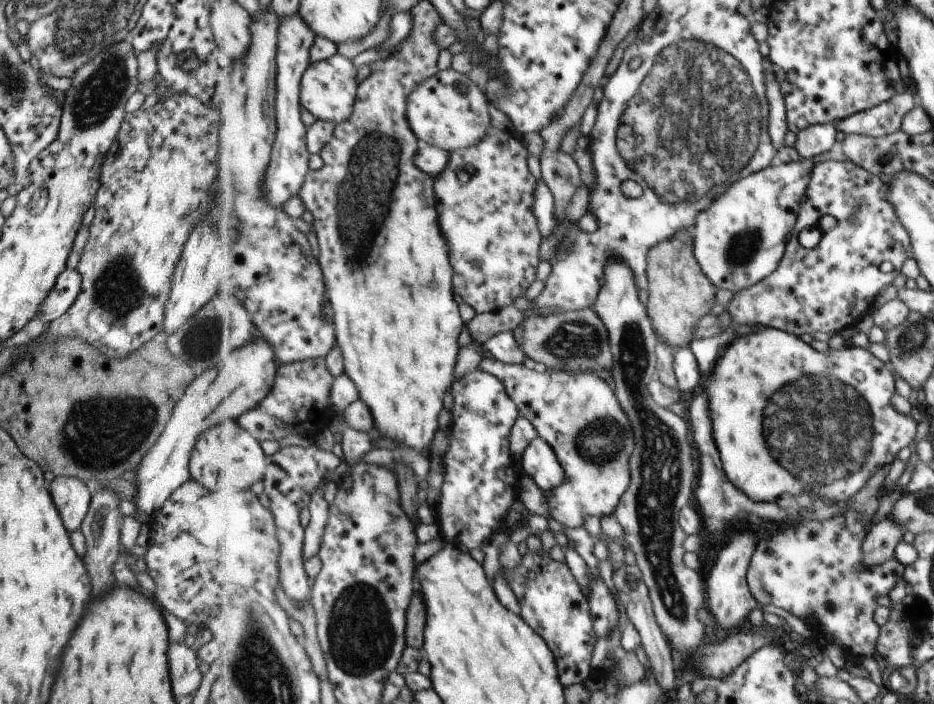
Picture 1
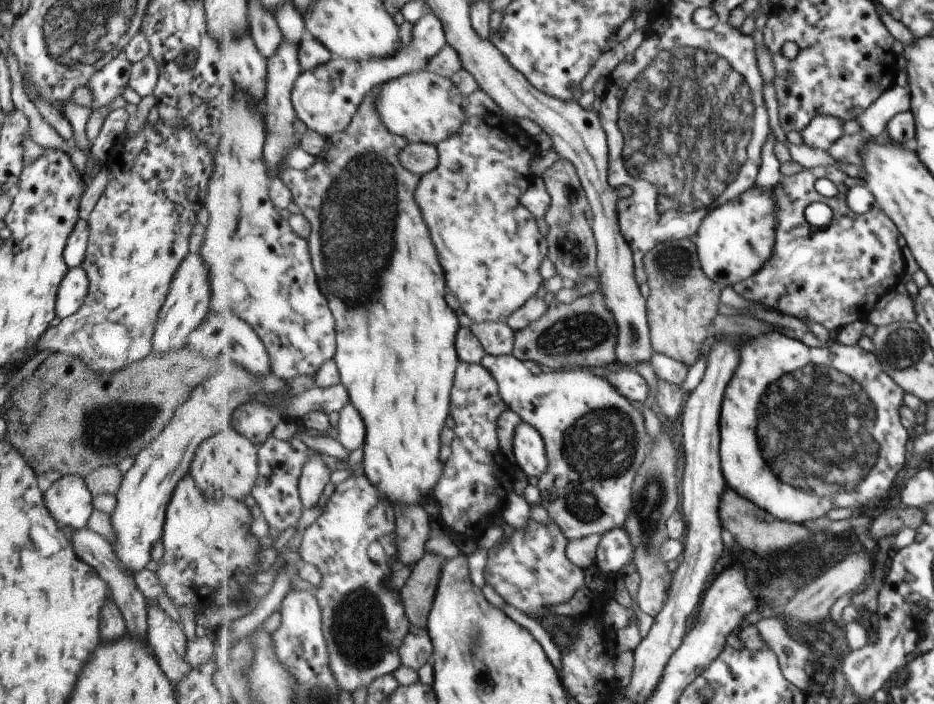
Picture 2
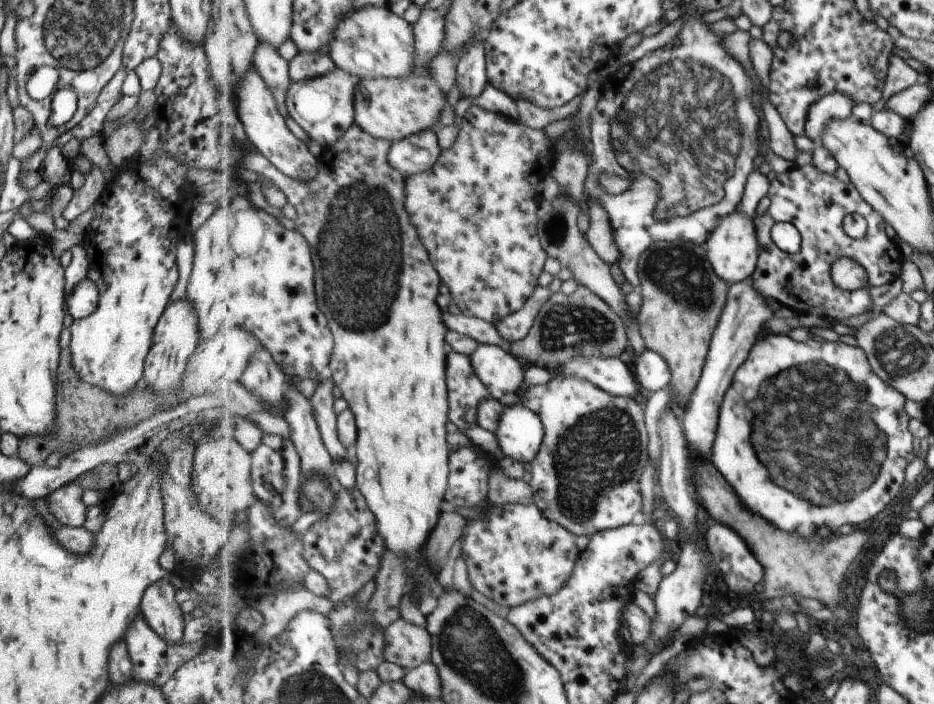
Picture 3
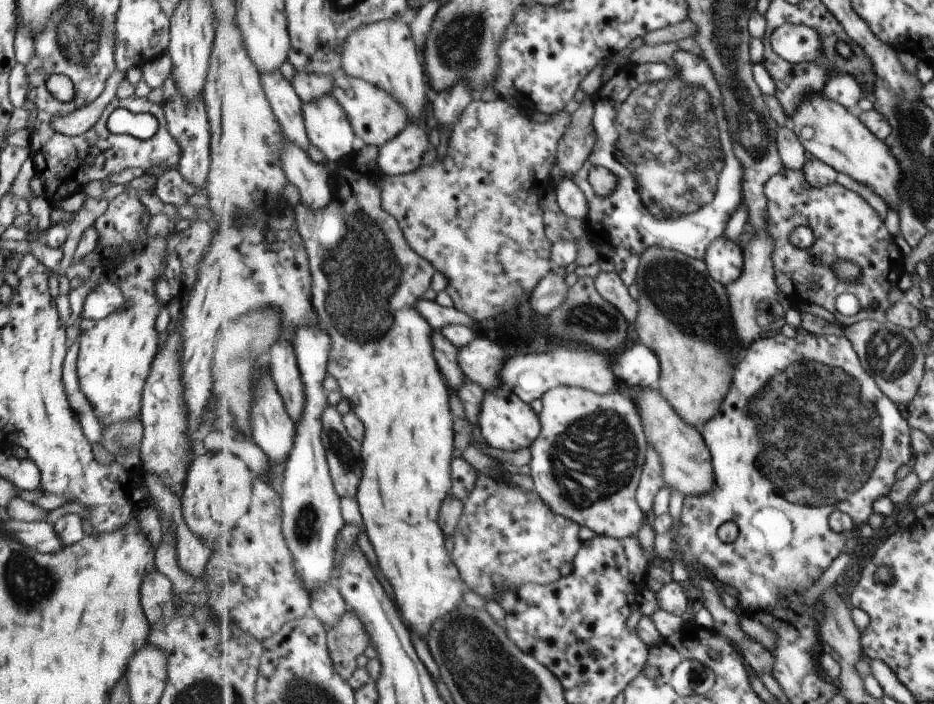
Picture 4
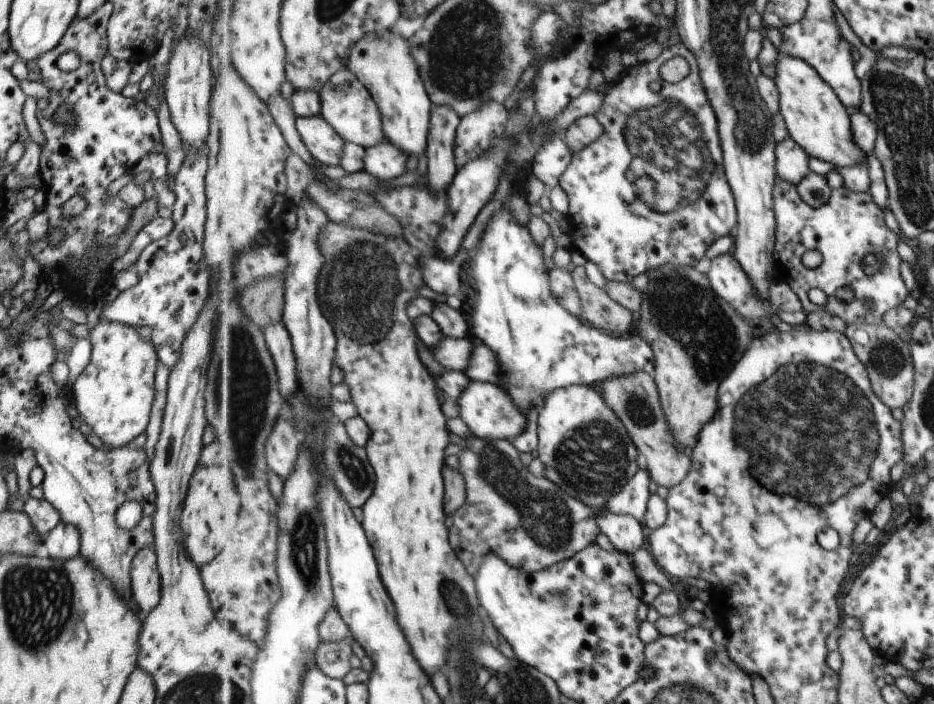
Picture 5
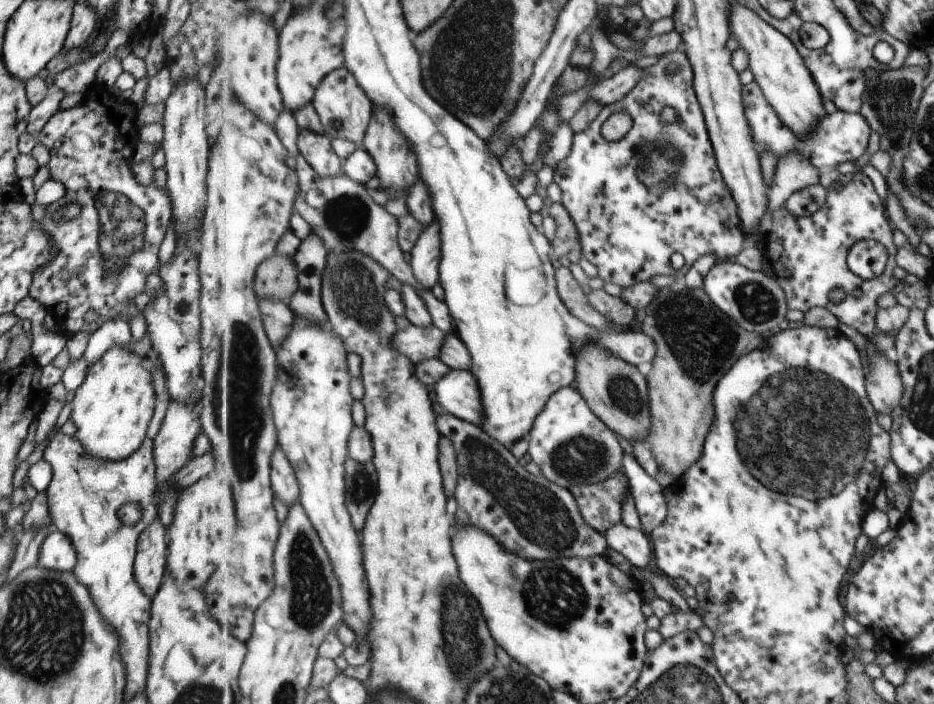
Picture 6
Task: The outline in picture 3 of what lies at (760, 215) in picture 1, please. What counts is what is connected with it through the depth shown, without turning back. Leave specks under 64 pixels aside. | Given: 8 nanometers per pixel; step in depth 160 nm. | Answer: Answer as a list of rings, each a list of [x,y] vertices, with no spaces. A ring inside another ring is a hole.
[[[739,209],[728,217],[723,217],[710,234],[705,247],[713,270],[730,286],[751,278],[757,270],[762,249],[755,216]]]

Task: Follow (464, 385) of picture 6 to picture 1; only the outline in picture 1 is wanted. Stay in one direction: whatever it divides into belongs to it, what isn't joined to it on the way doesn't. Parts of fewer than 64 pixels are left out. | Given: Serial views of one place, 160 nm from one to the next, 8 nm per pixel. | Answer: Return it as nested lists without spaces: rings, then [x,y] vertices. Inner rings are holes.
[[[540,436],[522,454],[522,468],[543,489],[553,492],[565,482],[566,472],[556,450]]]

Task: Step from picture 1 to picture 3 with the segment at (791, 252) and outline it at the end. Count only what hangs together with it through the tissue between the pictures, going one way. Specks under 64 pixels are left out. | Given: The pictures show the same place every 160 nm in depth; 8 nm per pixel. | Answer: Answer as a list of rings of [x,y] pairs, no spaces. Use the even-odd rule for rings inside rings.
[[[811,163],[773,175],[768,196],[771,199],[769,209],[763,216],[755,216],[762,244],[757,270],[750,278],[755,290],[770,301],[775,298],[785,302],[785,307],[809,310],[809,314],[831,322],[834,327],[838,321],[871,310],[873,300],[869,288],[895,280],[903,263],[897,242],[891,242],[885,234],[882,214],[863,198],[852,182],[844,183],[836,174],[819,170]],[[857,213],[868,223],[867,234],[862,239],[851,238],[843,228],[843,220],[849,214]],[[783,221],[798,226],[802,234],[800,253],[786,253],[772,239],[773,226]],[[843,257],[856,260],[865,267],[868,283],[864,289],[845,290],[833,280],[833,265]]]

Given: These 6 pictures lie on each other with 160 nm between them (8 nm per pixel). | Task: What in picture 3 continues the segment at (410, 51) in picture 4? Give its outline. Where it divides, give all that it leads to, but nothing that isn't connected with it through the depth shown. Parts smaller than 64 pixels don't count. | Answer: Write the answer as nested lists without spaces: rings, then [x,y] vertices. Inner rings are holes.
[[[369,5],[353,10],[336,26],[329,56],[340,69],[363,79],[411,77],[417,72],[414,25],[397,16],[391,6]]]

